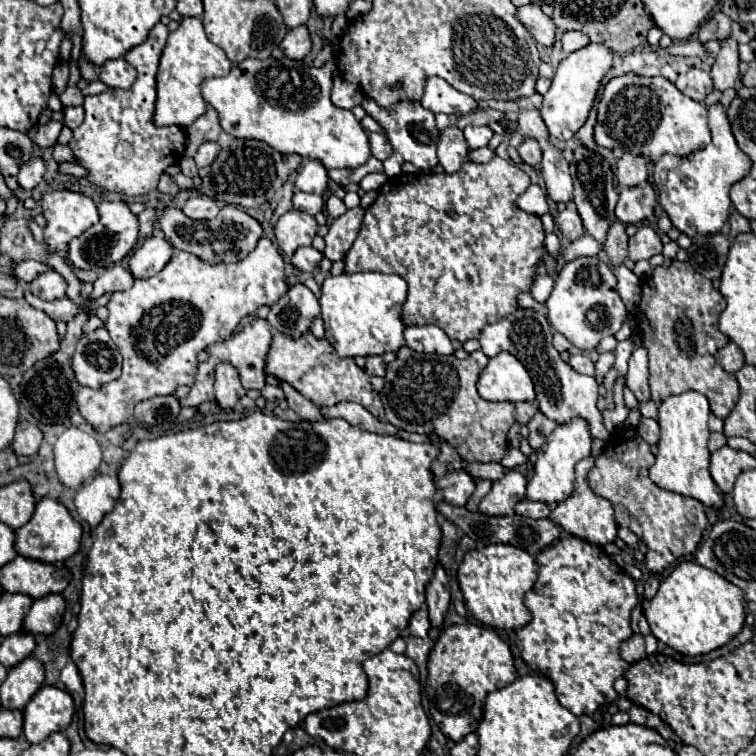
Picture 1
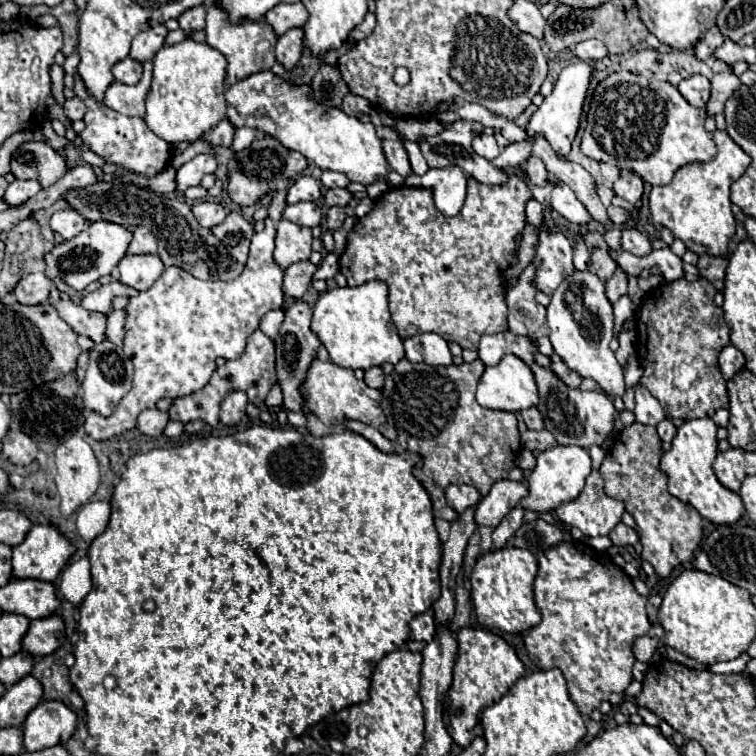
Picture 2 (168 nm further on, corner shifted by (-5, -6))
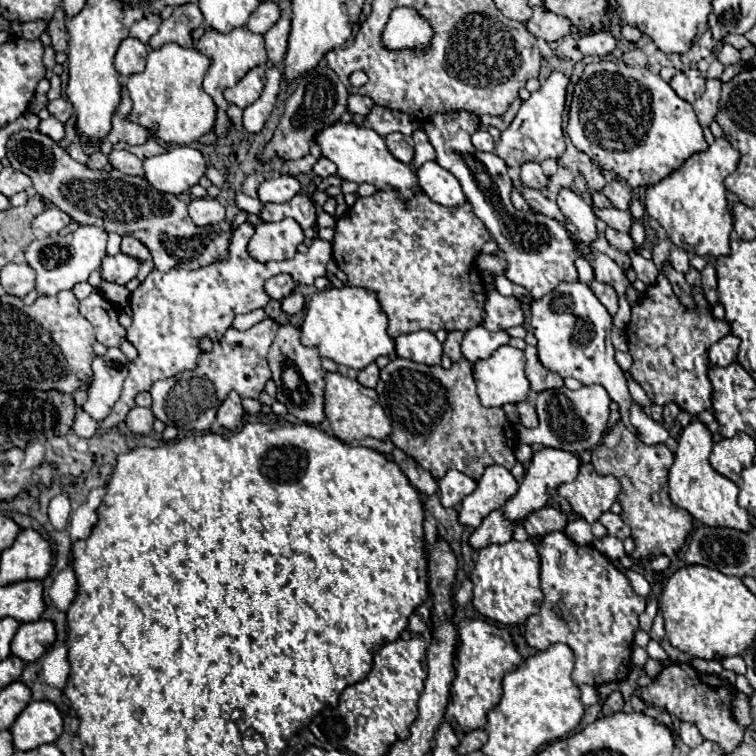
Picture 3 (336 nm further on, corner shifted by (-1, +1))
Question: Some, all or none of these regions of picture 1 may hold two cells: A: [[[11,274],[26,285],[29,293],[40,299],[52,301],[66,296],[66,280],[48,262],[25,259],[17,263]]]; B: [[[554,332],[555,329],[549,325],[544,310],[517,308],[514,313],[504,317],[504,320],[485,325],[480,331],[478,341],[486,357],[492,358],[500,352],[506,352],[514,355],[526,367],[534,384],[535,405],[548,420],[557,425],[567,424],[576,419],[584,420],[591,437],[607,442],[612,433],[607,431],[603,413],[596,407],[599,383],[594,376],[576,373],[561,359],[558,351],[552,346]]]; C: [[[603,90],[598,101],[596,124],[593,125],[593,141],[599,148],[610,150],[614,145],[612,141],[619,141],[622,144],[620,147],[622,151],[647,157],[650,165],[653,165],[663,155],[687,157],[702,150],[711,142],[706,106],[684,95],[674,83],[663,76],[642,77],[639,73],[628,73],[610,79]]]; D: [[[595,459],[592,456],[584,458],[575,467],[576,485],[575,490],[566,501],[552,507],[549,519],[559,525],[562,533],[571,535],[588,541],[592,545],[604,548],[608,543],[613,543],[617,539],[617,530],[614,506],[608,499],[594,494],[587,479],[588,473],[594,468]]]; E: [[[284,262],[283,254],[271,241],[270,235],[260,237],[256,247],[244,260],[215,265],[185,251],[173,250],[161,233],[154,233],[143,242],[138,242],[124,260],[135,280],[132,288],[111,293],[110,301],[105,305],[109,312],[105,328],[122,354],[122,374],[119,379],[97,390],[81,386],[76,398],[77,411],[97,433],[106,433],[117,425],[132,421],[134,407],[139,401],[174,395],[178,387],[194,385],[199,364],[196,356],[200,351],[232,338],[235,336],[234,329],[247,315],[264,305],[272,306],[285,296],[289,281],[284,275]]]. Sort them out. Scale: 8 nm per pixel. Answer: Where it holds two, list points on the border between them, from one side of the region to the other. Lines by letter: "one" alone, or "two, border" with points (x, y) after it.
A: two, border (51, 269), (38, 273), (26, 285)
B: one
C: one
D: one
E: two, border (173, 250), (169, 259), (156, 274), (146, 279), (135, 280)

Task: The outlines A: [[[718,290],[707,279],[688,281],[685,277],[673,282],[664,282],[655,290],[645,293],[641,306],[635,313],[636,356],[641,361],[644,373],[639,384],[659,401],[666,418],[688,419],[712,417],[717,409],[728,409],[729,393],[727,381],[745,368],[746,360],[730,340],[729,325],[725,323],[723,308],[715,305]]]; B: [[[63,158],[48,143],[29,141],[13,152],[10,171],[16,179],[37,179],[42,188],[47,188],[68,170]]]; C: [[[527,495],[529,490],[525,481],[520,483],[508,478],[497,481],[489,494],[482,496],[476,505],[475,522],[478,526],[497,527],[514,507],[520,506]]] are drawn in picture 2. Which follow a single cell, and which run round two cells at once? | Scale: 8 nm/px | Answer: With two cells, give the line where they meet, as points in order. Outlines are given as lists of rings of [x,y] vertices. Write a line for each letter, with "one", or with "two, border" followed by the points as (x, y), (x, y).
A: two, border (729, 345), (718, 354), (717, 358), (720, 372), (726, 381)
B: one
C: one

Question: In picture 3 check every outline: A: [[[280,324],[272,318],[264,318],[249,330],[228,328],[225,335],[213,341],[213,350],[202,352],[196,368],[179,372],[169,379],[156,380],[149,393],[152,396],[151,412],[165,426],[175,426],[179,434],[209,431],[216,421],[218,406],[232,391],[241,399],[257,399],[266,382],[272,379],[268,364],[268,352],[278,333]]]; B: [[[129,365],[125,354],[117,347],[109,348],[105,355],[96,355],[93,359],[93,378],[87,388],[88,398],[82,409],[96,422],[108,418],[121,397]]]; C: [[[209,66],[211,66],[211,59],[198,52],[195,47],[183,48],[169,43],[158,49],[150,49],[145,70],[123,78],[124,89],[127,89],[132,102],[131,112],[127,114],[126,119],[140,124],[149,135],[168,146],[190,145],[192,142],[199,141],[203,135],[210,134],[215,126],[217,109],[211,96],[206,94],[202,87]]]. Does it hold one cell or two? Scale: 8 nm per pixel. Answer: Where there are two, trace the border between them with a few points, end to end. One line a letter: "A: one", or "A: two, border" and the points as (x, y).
A: one
B: one
C: one

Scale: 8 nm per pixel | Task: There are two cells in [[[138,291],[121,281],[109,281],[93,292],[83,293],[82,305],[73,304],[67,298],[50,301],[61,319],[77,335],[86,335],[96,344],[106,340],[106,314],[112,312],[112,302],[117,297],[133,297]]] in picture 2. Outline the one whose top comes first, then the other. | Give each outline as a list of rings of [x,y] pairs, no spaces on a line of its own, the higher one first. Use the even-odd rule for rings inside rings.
[[[109,281],[104,285],[100,285],[93,292],[83,293],[82,307],[87,311],[109,314],[112,312],[112,302],[117,297],[133,297],[138,295],[138,291],[132,287],[126,286],[121,281]]]
[[[60,298],[50,302],[61,319],[64,319],[65,323],[77,335],[86,335],[96,344],[106,340],[106,314],[87,311],[82,305],[73,304],[67,298]]]

